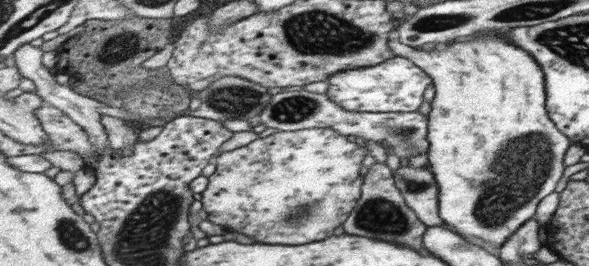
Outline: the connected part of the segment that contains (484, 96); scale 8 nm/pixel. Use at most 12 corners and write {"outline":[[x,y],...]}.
{"outline":[[499,30],[423,52],[440,217],[501,248],[563,172]]}

